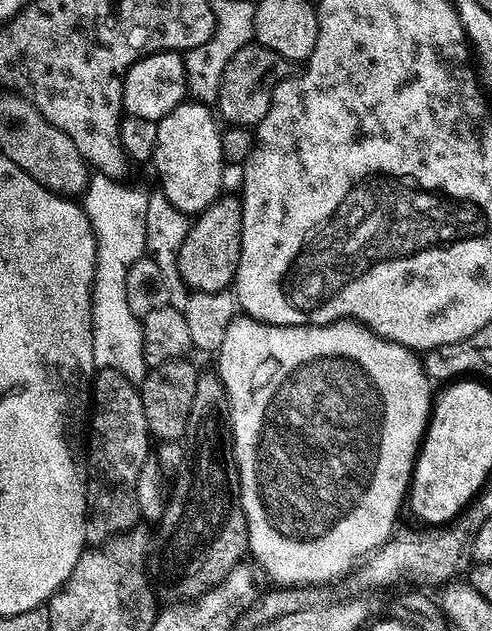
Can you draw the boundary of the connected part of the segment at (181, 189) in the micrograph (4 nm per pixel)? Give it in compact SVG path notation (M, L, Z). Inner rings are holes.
M182 102L179 106L175 106L175 110L171 110L171 114L156 121L157 140L153 143L151 164L161 168L157 172L158 178L161 179L159 188L174 207L184 214L200 214L223 192L223 188L221 188L222 129L217 128L218 121L208 103L189 103ZM165 168L201 168L201 176L169 176L169 172Z

